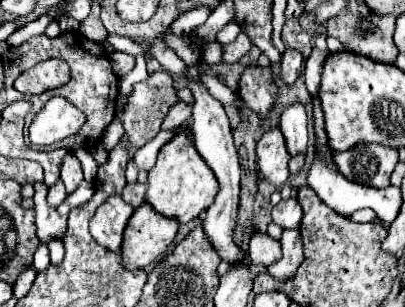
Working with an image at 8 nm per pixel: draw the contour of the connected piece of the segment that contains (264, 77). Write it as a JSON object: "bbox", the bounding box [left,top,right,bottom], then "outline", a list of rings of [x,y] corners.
{"bbox":[239,66,277,116],"outline":[[[249,66],[239,80],[239,98],[247,108],[259,116],[269,116],[269,110],[277,102],[277,86],[271,76],[271,68]]]}

